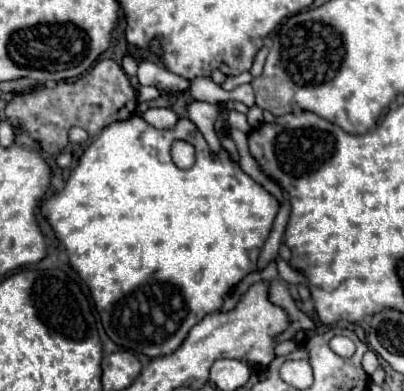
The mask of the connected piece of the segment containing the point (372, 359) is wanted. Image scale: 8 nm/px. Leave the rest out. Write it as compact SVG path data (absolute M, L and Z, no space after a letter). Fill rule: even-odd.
M369 349L363 356L362 367L369 375L371 375L379 367L379 358L373 350Z

